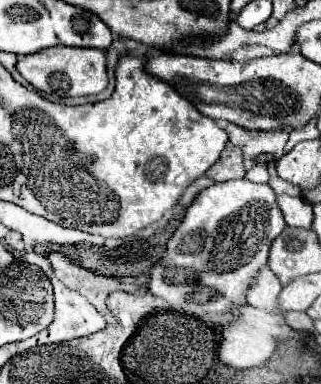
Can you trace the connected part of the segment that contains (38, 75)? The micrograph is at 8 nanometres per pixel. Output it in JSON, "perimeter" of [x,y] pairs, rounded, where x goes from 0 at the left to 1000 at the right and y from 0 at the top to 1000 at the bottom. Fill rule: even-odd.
{"perimeter":[[[153,122],[115,133],[103,143],[59,148],[53,185],[115,232],[134,242],[190,237],[215,253],[240,247],[296,247],[333,227],[333,133],[321,128],[277,128],[277,122]]]}

